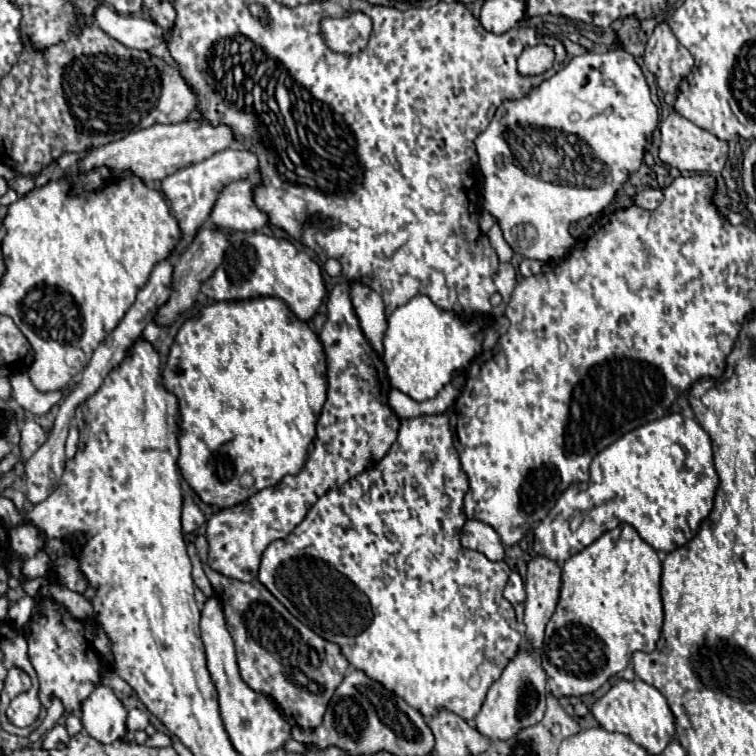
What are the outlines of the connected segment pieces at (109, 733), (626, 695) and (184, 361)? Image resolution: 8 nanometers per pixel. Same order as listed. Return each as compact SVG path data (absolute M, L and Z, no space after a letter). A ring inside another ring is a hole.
M101 685L81 705L83 729L99 743L113 743L125 737L127 709L115 697L115 693Z
M619 679L601 699L595 701L591 713L603 729L629 735L635 743L645 747L649 755L661 755L665 747L675 739L675 717L667 705L667 699L641 679Z
M259 297L259 299L249 299L249 301L221 301L221 303L213 303L207 305L203 311L199 311L199 315L187 319L183 323L183 327L179 329L167 363L163 367L163 385L167 391L171 391L177 401L179 401L179 449L181 455L177 459L179 471L183 475L183 479L191 485L191 489L199 495L199 499L207 505L215 505L219 509L227 509L239 503L245 503L249 497L253 497L255 493L259 493L265 487L273 487L277 485L285 475L297 475L307 459L307 447L313 443L315 439L315 425L321 413L321 407L325 403L325 393L327 393L327 377L325 377L325 353L321 347L319 337L311 331L311 327L303 321L299 321L281 299L275 297ZM243 475L251 475L253 477L253 485L251 487L243 487L241 477Z

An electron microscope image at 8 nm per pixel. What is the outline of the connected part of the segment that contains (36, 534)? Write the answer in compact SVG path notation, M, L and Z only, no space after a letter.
M19 525L19 527L11 529L9 541L11 541L11 547L15 549L15 553L25 559L35 557L45 545L41 531L33 525Z

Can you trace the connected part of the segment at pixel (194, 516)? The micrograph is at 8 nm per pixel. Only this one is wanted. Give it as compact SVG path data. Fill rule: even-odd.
M185 497L181 523L183 523L183 533L193 533L199 525L203 525L203 523L205 523L203 513L199 511L199 507L193 503L193 499L191 499L191 497Z

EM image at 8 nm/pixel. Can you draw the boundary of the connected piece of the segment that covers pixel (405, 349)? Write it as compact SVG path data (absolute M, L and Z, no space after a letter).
M417 295L391 313L383 345L383 361L391 385L415 401L427 401L437 397L481 353L483 321L477 315L463 319L453 311L437 307L433 301L421 301L421 295Z

